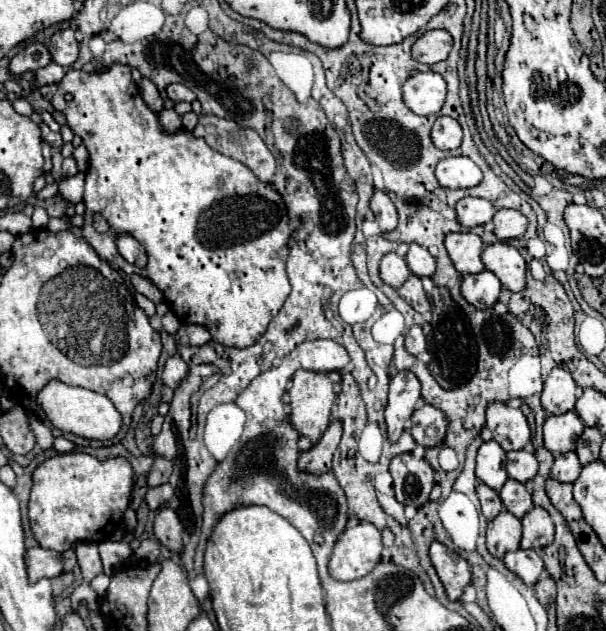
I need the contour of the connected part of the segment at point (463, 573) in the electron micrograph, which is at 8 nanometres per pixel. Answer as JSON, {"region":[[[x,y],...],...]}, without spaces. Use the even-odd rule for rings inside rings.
{"region":[[[434,541],[430,547],[430,561],[432,561],[432,565],[434,565],[444,589],[446,589],[448,599],[458,601],[464,587],[472,579],[472,571],[470,571],[468,561],[438,541]]]}

